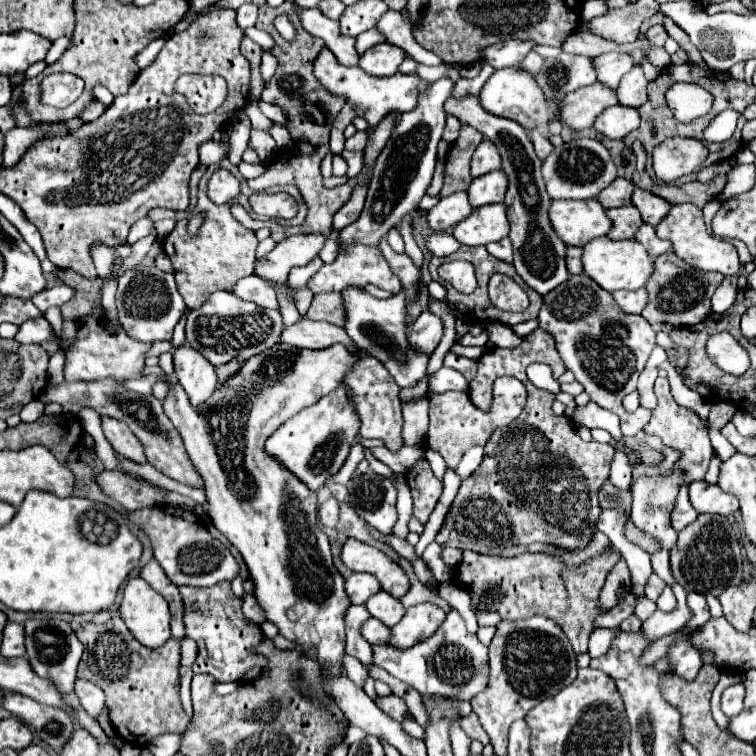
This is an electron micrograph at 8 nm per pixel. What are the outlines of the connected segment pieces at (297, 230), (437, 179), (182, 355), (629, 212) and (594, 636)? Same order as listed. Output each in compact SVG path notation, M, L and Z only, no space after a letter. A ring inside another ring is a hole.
M328 145L324 147L318 147L314 155L296 155L296 153L290 153L290 151L282 151L278 155L278 161L280 165L268 165L268 171L264 175L260 175L255 179L247 180L248 186L255 192L266 192L272 185L282 185L282 183L292 183L300 189L306 205L308 205L308 217L304 219L302 225L298 227L272 227L272 239L274 241L282 241L286 237L292 237L292 235L310 235L310 233L320 233L320 235L326 235L330 229L332 229L332 217L334 213L350 199L350 193L352 189L362 183L364 179L358 175L352 179L352 181L346 181L344 185L340 187L334 187L334 189L326 189L322 185L322 175L320 175L320 161L324 159L324 155L328 153Z
M440 159L437 161L431 184L427 189L427 194L432 196L439 195L444 185L444 171L445 161Z
M182 345L174 351L176 379L184 387L192 405L204 403L216 389L216 371L198 351Z
M634 205L606 209L612 219L612 229L608 231L608 239L632 239L636 229L642 225L642 217Z
M619 628L595 629L590 635L588 643L588 654L590 657L597 658L604 655L608 651L612 639L614 639L618 633L620 633Z

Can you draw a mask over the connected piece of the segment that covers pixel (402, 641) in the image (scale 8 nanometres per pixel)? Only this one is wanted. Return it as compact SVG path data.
M422 603L406 609L402 621L390 629L390 639L386 645L408 649L416 643L432 637L440 623L444 623L446 613L432 603Z

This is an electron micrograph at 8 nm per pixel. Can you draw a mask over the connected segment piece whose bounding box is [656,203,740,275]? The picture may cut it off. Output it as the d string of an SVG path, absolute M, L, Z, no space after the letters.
M690 203L688 205L672 205L668 215L662 219L662 223L656 225L656 235L660 239L668 239L672 243L674 253L680 259L684 259L684 263L688 263L692 267L698 267L702 271L718 271L722 275L736 275L740 269L736 249L732 245L728 245L728 241L720 241L720 239L712 237L706 231L702 211Z

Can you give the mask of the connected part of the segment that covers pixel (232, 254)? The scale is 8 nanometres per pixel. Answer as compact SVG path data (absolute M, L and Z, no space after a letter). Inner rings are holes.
M210 165L198 183L198 203L196 203L196 209L192 211L192 213L204 211L204 221L198 233L196 235L186 233L186 219L182 219L176 223L176 229L172 231L172 243L170 243L170 235L162 241L164 253L172 261L172 267L176 269L174 275L176 275L180 295L184 297L190 309L198 309L218 289L232 291L238 279L252 275L254 261L256 261L258 239L254 231L242 227L232 217L230 205L216 205L206 195L206 183L216 169L218 169L216 165Z

